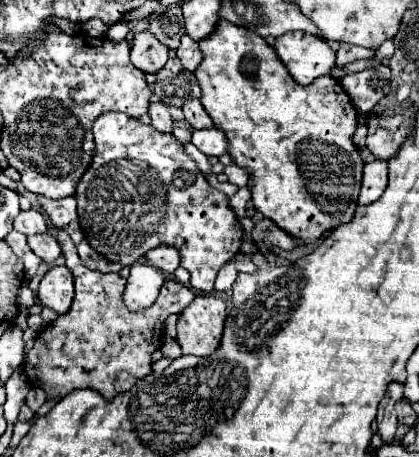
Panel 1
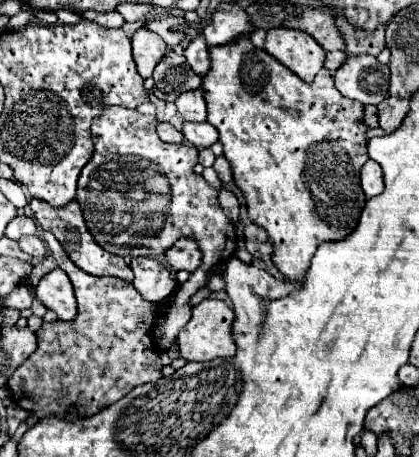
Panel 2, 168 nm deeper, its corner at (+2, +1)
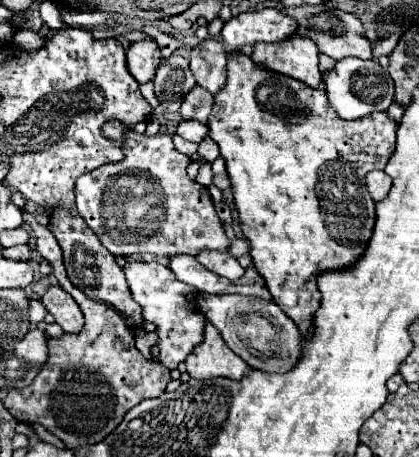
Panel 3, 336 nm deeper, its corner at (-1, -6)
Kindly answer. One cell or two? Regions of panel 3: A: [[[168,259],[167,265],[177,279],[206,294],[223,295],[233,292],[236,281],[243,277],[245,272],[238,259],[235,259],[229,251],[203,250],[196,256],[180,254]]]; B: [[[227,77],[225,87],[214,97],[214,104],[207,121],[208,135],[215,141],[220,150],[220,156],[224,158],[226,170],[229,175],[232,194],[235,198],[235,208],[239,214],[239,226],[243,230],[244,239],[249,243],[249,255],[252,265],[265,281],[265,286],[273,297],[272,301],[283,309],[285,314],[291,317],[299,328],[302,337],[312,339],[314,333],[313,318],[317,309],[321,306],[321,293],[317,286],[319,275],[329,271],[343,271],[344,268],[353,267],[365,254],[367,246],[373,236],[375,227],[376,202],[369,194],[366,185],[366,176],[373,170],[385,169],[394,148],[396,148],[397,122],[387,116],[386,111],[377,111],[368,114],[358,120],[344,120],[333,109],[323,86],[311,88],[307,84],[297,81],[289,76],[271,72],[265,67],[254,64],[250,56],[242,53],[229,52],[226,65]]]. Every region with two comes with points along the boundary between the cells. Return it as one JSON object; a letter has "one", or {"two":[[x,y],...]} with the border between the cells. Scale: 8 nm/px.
{"A":{"two":[[196,256],[195,258],[204,267],[224,276],[234,284]]},"B":"one"}

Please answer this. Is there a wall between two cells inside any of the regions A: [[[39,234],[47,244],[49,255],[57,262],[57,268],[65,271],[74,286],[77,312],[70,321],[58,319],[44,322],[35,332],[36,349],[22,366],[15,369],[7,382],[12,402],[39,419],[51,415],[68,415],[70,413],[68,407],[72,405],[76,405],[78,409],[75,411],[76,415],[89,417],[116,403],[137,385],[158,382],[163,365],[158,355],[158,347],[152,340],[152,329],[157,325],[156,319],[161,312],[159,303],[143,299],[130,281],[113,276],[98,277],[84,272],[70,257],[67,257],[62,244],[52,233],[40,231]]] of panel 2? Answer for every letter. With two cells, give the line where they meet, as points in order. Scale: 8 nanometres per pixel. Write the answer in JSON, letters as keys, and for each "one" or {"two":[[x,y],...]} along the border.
{"A":"one"}

